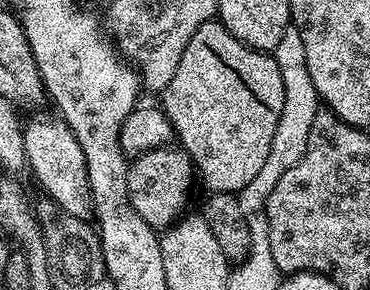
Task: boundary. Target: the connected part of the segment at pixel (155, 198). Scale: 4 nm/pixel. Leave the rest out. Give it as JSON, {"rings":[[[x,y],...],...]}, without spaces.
{"rings":[[[180,147],[153,149],[129,162],[128,199],[136,207],[136,215],[156,231],[165,231],[187,212],[186,200],[190,197],[190,184],[195,184],[196,170]]]}

